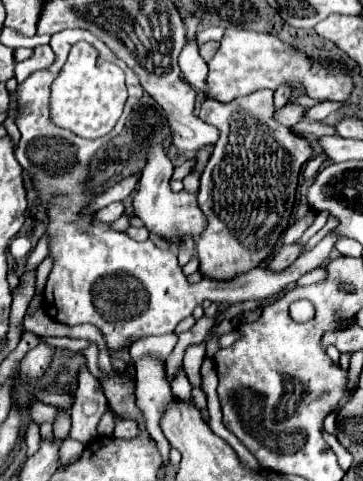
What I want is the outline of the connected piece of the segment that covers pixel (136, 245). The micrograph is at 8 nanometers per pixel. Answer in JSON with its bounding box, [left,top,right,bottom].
[16,28,342,352]

